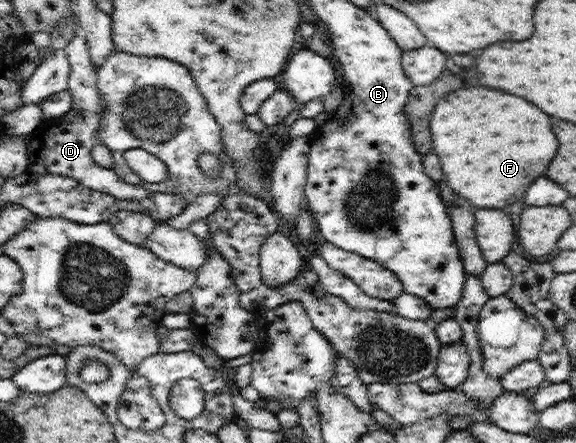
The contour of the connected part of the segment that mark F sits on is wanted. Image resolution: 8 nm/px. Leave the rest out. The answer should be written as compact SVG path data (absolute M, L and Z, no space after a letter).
M486 86L460 88L440 98L430 130L448 186L478 208L514 204L558 154L548 114L524 98Z

